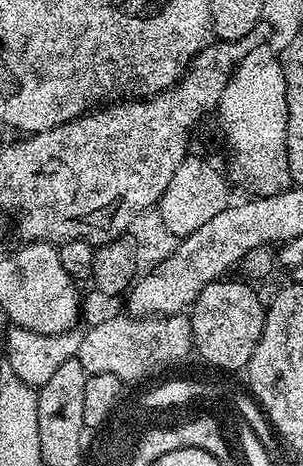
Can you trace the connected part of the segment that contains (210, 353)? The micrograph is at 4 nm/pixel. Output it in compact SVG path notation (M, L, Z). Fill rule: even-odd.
M223 277L216 283L209 283L200 293L202 303L242 303L242 309L226 309L226 311L202 311L196 317L204 317L204 353L201 358L210 362L214 367L223 367L226 371L240 372L247 366L262 336L266 307L264 299L253 291L251 284L246 281L233 283L230 277Z

